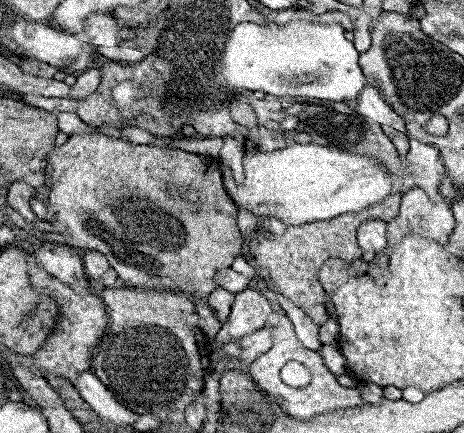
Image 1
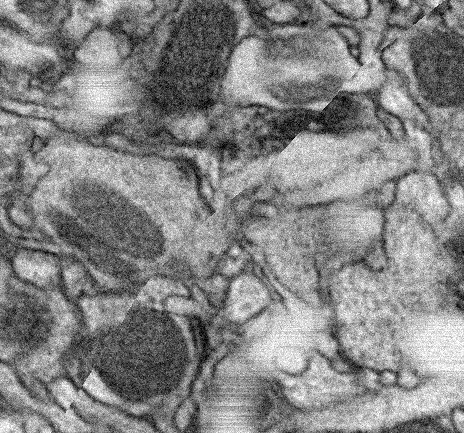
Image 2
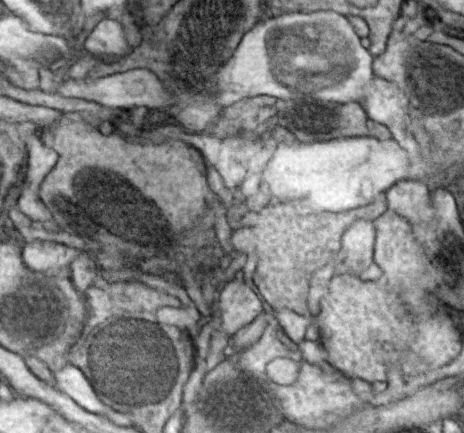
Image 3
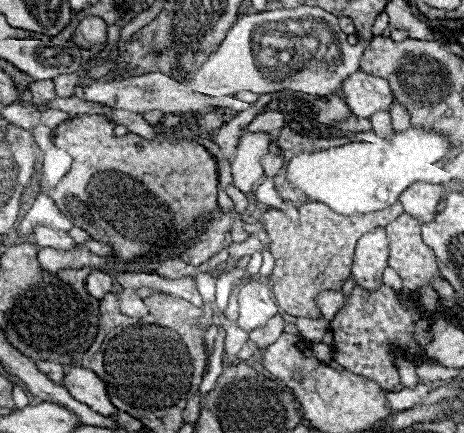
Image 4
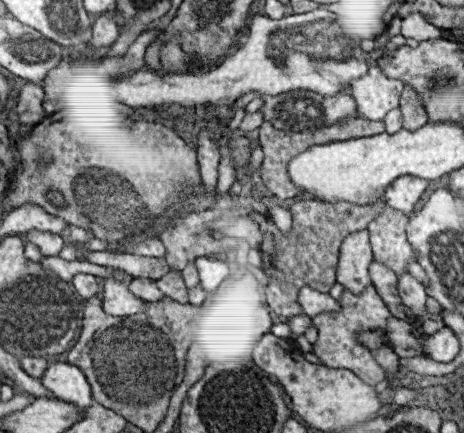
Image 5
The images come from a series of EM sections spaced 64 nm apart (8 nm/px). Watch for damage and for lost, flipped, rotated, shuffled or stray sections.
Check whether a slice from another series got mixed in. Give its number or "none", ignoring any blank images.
none

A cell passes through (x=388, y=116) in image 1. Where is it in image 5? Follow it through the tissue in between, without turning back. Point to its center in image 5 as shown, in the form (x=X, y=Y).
(x=376, y=95)

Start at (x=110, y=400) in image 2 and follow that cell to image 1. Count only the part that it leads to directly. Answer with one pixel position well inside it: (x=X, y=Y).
(x=101, y=400)

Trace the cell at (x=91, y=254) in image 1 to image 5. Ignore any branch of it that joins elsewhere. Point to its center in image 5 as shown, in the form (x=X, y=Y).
(x=87, y=285)

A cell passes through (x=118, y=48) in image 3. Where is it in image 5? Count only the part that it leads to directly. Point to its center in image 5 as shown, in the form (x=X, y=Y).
(x=105, y=33)

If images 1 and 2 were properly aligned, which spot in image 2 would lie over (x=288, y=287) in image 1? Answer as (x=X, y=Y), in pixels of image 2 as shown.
(x=283, y=273)

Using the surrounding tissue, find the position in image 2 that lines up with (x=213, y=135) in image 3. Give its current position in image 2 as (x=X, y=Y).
(x=204, y=145)

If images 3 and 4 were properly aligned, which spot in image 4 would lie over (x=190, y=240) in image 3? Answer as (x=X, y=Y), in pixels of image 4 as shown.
(x=205, y=244)

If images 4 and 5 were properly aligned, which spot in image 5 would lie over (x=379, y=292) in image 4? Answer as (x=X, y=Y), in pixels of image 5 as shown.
(x=364, y=288)

